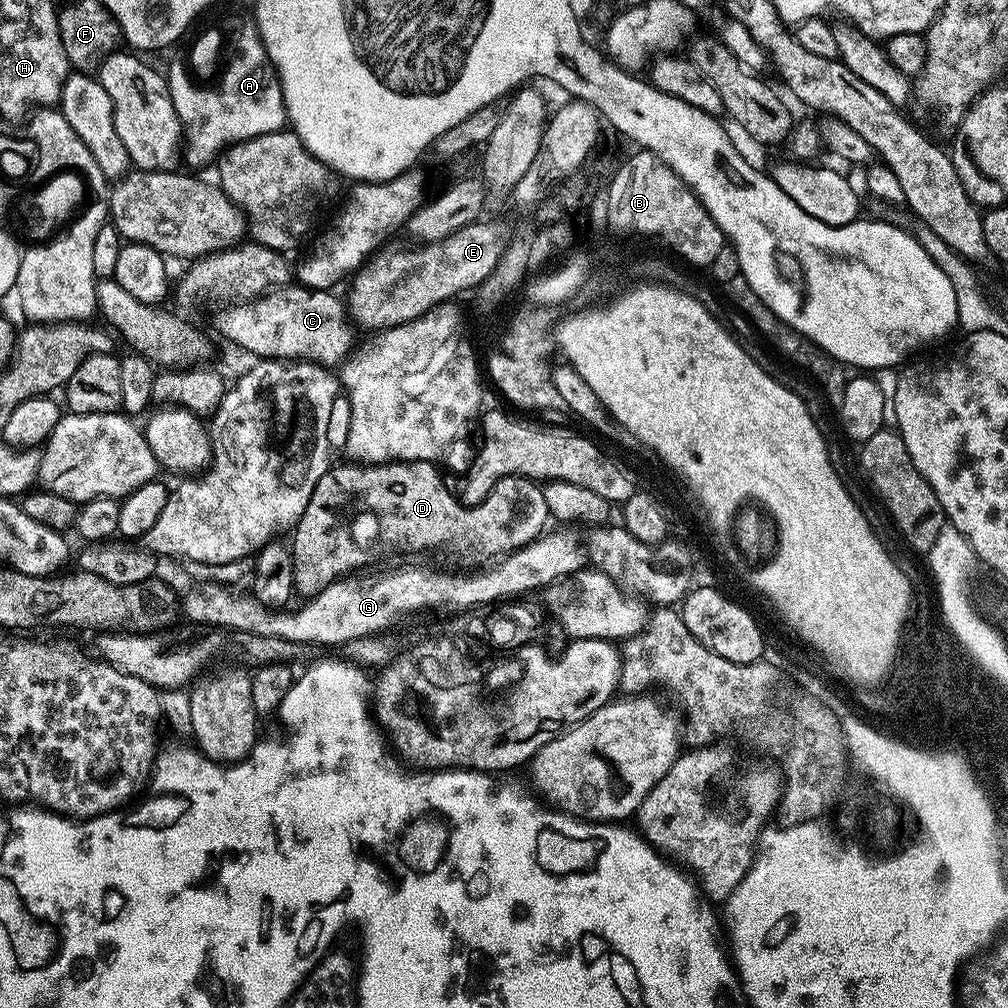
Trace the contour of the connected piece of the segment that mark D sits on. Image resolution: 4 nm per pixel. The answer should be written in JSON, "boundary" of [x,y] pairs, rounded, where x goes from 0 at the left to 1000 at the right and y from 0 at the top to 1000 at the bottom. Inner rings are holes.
{"boundary":[[[398,456],[387,460],[362,460],[360,458],[344,458],[345,460],[334,459],[326,464],[323,470],[319,470],[319,474],[315,474],[315,482],[312,482],[312,490],[308,490],[308,498],[304,498],[304,506],[300,510],[300,514],[295,518],[292,527],[289,529],[290,536],[288,540],[291,545],[296,546],[296,574],[293,577],[293,586],[295,588],[302,587],[306,583],[305,590],[307,592],[314,591],[319,585],[323,585],[323,581],[327,581],[330,577],[329,571],[323,571],[323,562],[321,555],[325,548],[329,548],[329,567],[337,567],[342,572],[352,568],[354,565],[361,565],[364,560],[369,560],[372,556],[377,556],[380,552],[413,552],[416,548],[441,548],[448,556],[453,556],[457,560],[457,564],[468,565],[473,562],[483,561],[485,558],[495,557],[504,551],[505,548],[511,548],[513,544],[520,544],[528,536],[538,531],[545,523],[546,513],[544,503],[542,502],[542,494],[540,493],[539,483],[535,479],[529,478],[519,472],[503,472],[498,474],[488,483],[487,490],[476,500],[466,500],[461,502],[455,495],[448,493],[448,488],[442,481],[438,480],[438,476],[433,469],[434,461],[429,458],[418,458],[416,456]],[[329,528],[333,528],[333,532],[337,532],[337,536],[349,536],[349,540],[341,540],[341,544],[337,544],[337,540],[333,540],[333,544],[329,544],[329,540],[324,540],[325,536],[329,536]]]}

